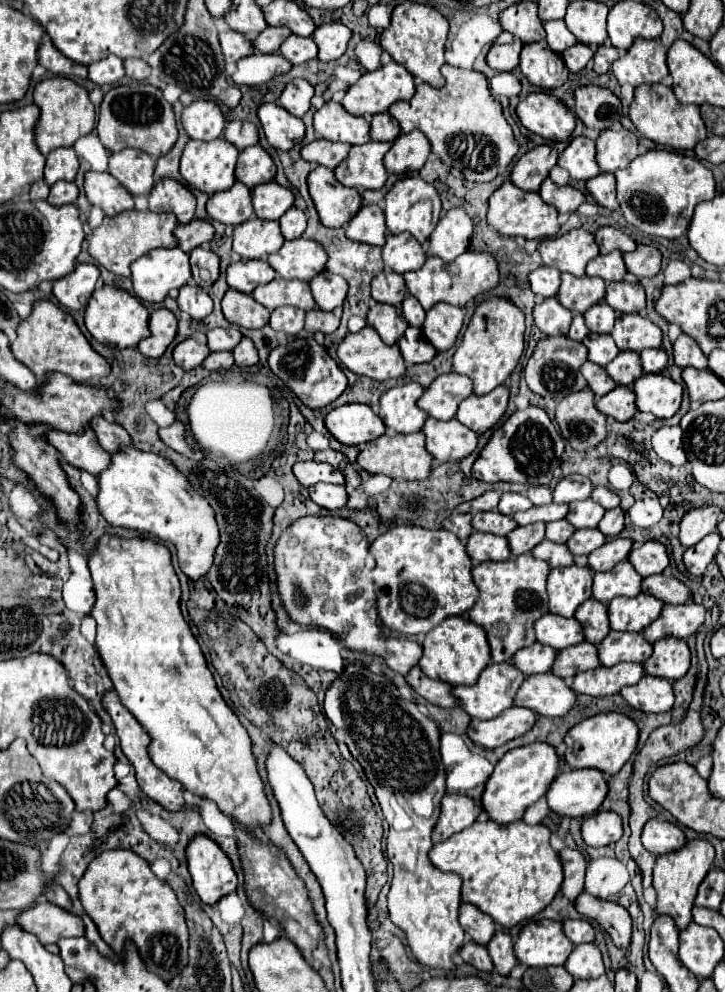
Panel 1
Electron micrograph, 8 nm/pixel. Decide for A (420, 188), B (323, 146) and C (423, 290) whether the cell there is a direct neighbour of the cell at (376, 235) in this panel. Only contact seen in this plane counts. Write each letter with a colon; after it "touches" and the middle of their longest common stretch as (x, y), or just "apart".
A: touches (384, 219)
B: apart
C: apart

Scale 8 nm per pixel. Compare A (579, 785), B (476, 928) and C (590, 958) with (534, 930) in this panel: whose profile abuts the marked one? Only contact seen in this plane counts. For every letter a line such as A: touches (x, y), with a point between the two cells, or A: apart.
A: apart
B: apart
C: touches (569, 955)

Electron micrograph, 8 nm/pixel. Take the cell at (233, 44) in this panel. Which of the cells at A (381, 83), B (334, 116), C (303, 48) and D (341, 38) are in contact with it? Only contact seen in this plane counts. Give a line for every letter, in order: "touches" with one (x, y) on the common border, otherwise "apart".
A: apart
B: apart
C: apart
D: apart

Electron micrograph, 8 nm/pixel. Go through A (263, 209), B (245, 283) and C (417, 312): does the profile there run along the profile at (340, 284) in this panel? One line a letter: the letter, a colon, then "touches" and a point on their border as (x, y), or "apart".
A: apart
B: apart
C: apart

